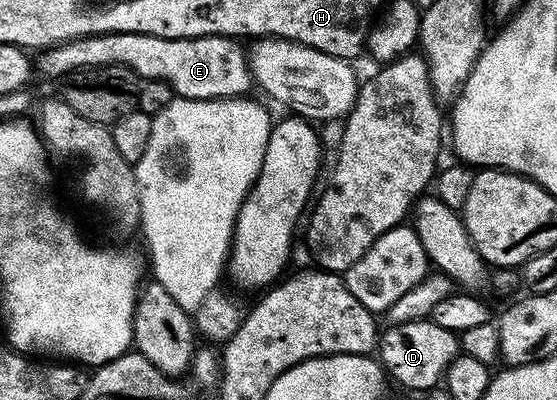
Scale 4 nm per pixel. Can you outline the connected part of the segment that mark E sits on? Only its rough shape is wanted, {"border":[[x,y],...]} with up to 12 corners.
{"border":[[103,33],[39,54],[63,79],[121,65],[177,98],[220,101],[254,89],[230,37]]}

